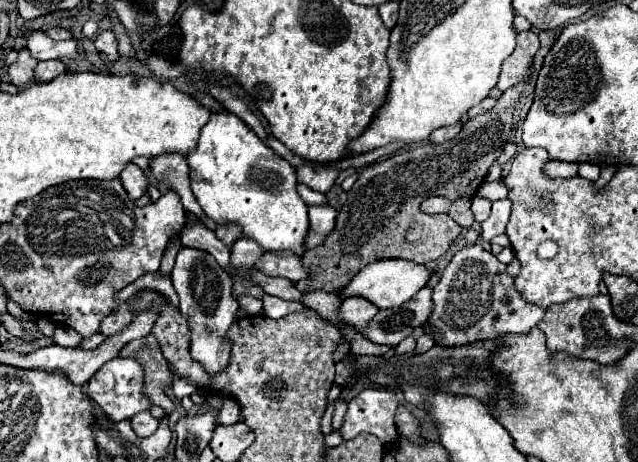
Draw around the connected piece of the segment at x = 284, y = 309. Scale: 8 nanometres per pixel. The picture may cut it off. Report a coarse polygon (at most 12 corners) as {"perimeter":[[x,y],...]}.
{"perimeter":[[265,295],[265,315],[281,319],[287,313],[305,311],[299,301]]}

